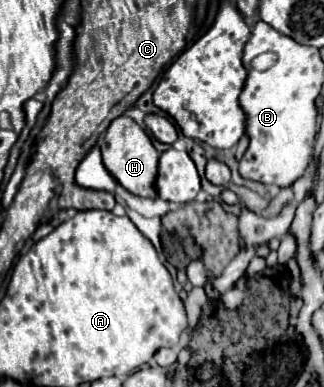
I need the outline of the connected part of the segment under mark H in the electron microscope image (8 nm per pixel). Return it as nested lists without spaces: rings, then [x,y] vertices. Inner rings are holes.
[[[119,116],[115,118],[109,128],[105,130],[101,142],[99,142],[101,154],[103,154],[103,162],[105,168],[109,170],[109,174],[131,194],[141,196],[141,198],[159,198],[157,194],[157,170],[159,170],[159,152],[153,148],[149,136],[145,134],[145,130],[129,116]]]

